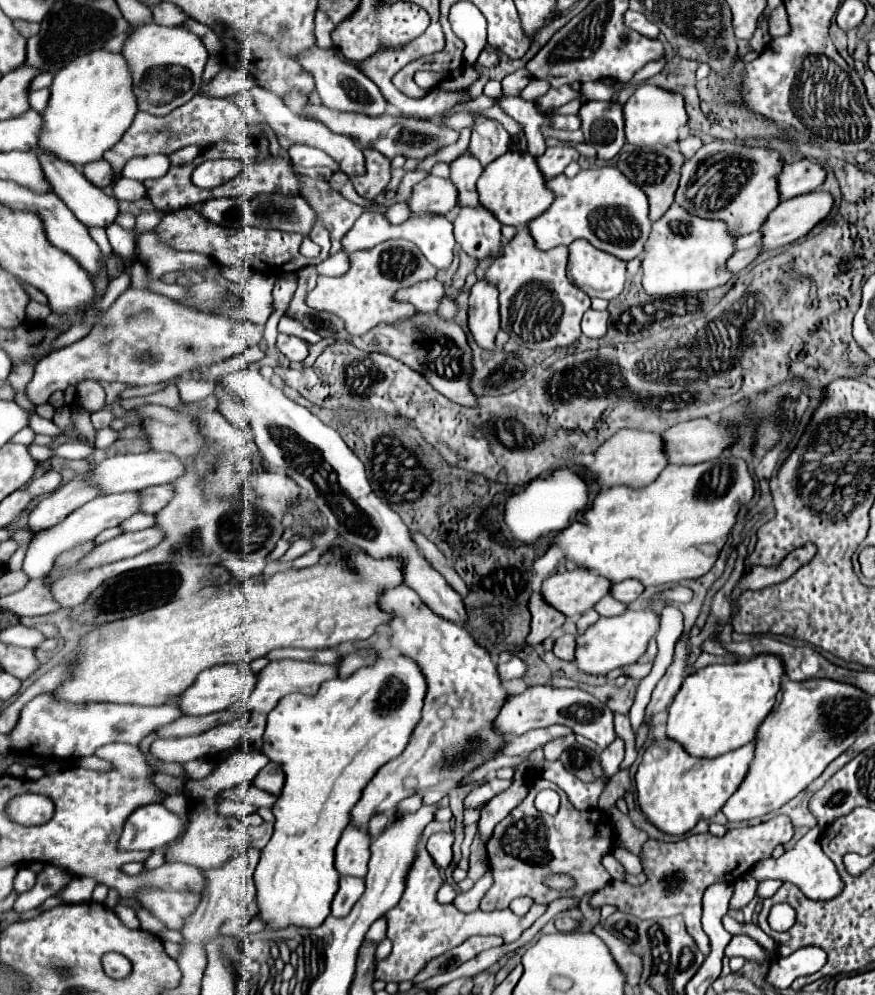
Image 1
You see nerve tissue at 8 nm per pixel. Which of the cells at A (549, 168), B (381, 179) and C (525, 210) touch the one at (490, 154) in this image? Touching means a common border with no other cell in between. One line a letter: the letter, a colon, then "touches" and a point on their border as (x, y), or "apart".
A: apart
B: apart
C: touches (497, 158)

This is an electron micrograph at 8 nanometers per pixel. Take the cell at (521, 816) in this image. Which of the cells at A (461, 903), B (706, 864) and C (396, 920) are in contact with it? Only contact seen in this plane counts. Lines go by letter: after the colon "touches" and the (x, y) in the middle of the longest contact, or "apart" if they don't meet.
A: touches (487, 890)
B: touches (602, 887)
C: touches (493, 910)

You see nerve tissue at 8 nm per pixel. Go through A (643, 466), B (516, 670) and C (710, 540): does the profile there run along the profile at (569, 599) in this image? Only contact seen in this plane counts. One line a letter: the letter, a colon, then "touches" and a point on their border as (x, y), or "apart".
A: apart
B: apart
C: touches (594, 572)

